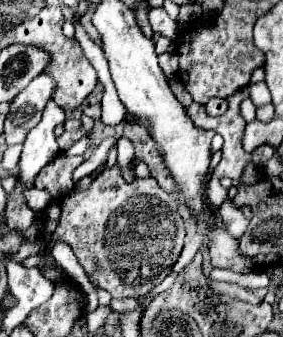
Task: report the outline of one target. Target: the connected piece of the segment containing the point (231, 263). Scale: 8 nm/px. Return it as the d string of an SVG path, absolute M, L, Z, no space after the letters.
M219 233L213 239L213 243L209 247L209 255L211 255L213 267L221 267L221 269L243 274L255 271L251 257L247 257L239 251L239 241L233 239L229 233Z

